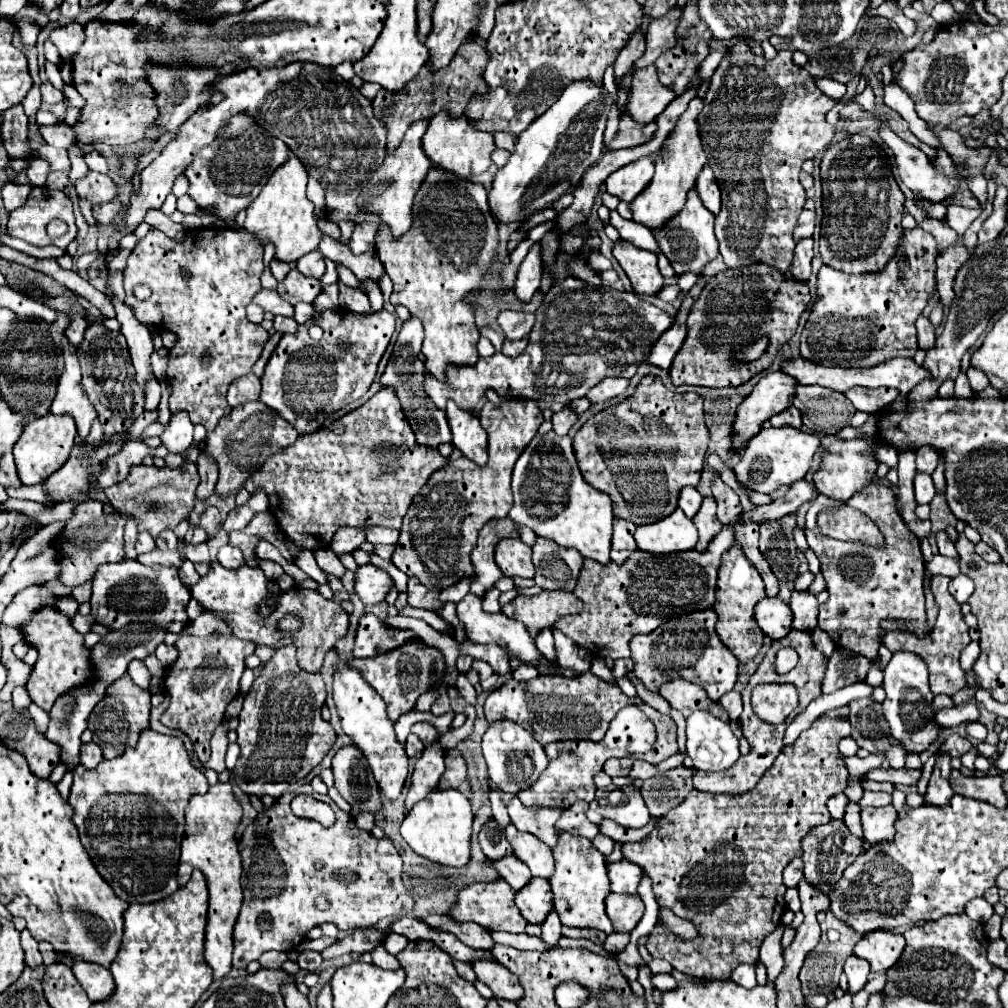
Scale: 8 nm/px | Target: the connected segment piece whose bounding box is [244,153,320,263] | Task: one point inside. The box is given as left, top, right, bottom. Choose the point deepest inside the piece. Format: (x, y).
(282, 213)

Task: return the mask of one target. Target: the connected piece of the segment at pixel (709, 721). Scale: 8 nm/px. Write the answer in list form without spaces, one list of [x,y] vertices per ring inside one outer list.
[[[696,711],[686,719],[688,755],[700,771],[722,771],[736,763],[738,739],[730,725],[708,711]]]

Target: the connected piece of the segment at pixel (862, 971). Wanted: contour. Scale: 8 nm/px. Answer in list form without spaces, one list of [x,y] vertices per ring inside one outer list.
[[[850,955],[846,959],[846,963],[844,963],[844,973],[846,973],[848,983],[850,983],[846,993],[848,993],[848,997],[852,997],[854,993],[858,993],[866,985],[868,973],[870,973],[870,965],[868,965],[868,961],[864,961],[864,959],[856,957],[856,955]]]

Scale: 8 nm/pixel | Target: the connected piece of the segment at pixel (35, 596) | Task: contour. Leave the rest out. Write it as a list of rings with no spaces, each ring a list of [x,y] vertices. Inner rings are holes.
[[[30,587],[24,589],[20,595],[14,597],[10,607],[4,613],[2,623],[10,627],[22,629],[32,621],[32,617],[42,611],[44,607],[54,607],[56,605],[56,595],[52,595],[46,587]]]

